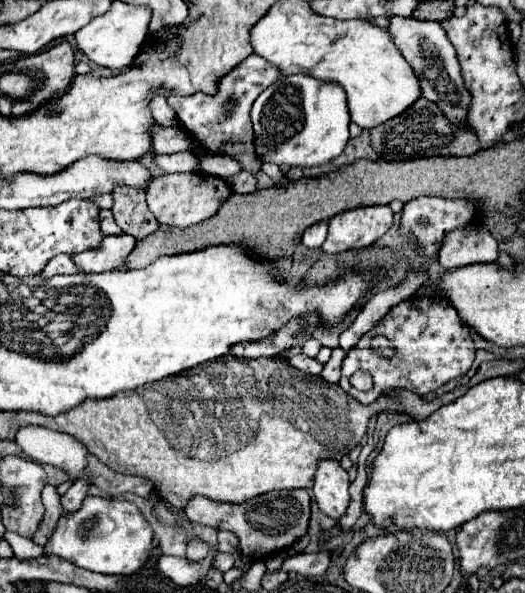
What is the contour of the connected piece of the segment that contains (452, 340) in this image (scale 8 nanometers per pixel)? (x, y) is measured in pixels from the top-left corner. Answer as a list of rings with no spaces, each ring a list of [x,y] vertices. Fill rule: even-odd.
[[[423,296],[421,304],[411,304],[409,300],[403,300],[401,304],[393,306],[391,312],[369,334],[365,334],[353,350],[347,352],[341,366],[339,386],[361,404],[371,404],[389,388],[407,388],[423,396],[447,384],[449,380],[463,376],[471,368],[473,360],[475,344],[471,332],[459,318],[455,318],[455,308],[444,300]],[[375,336],[385,336],[393,344],[395,354],[391,358],[383,358],[371,348],[371,340]],[[357,370],[369,372],[373,376],[373,390],[361,392],[351,386],[349,378]]]

